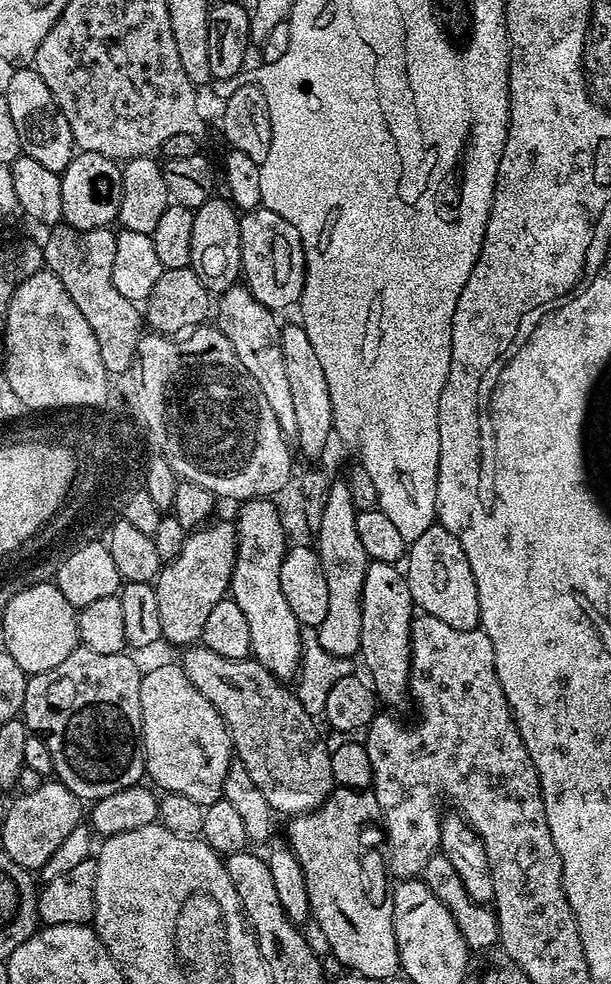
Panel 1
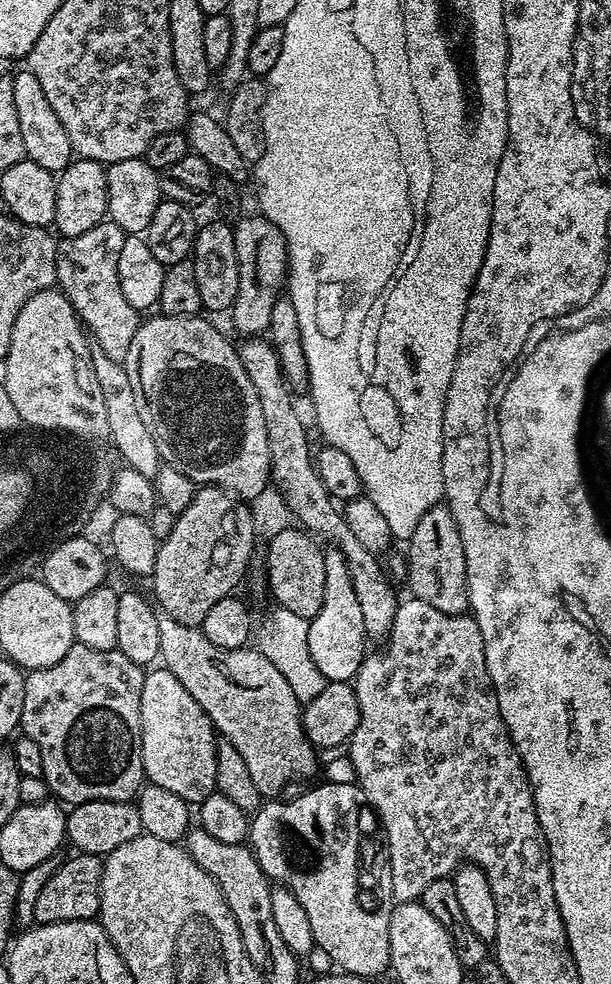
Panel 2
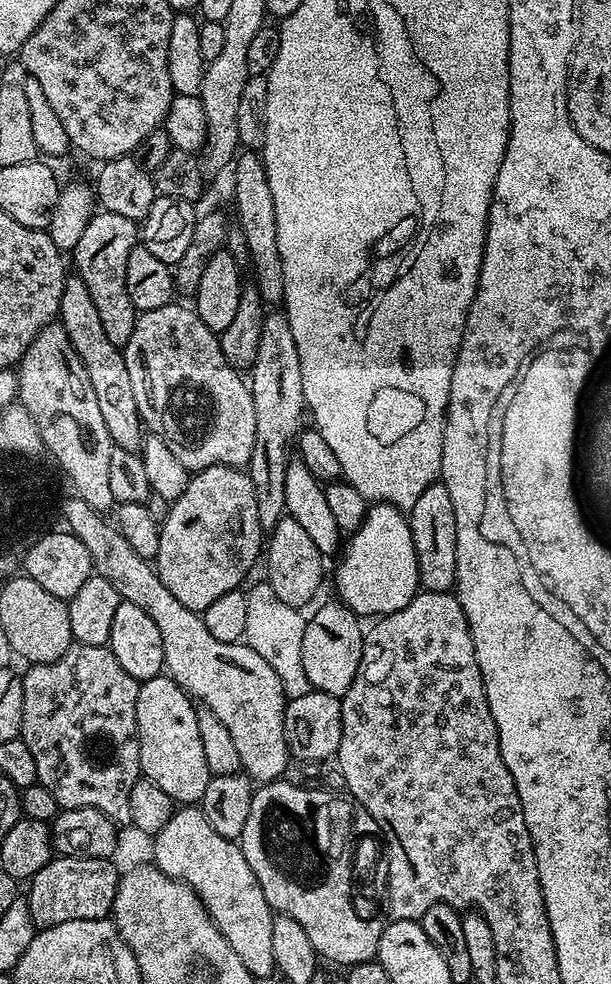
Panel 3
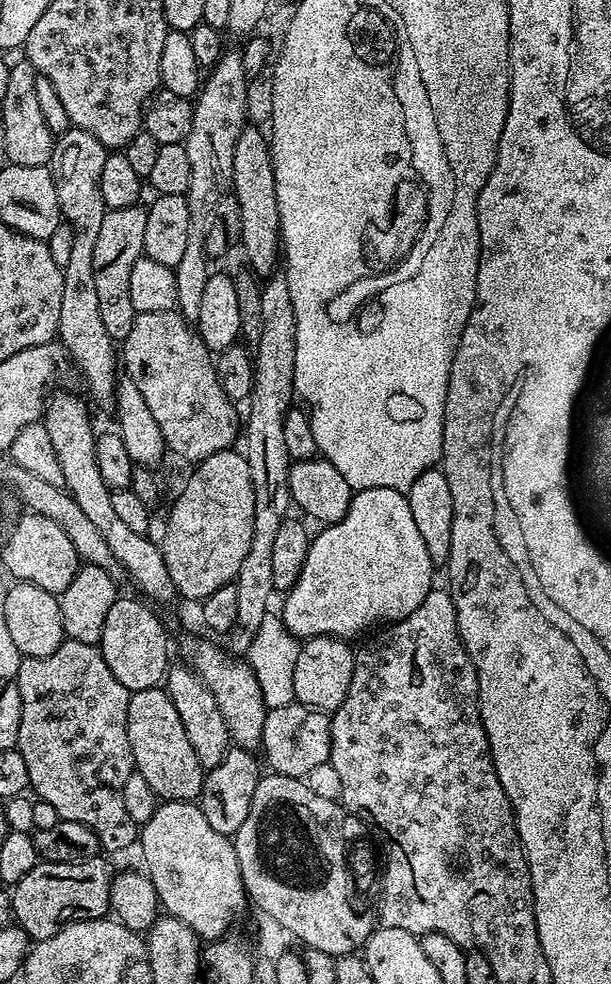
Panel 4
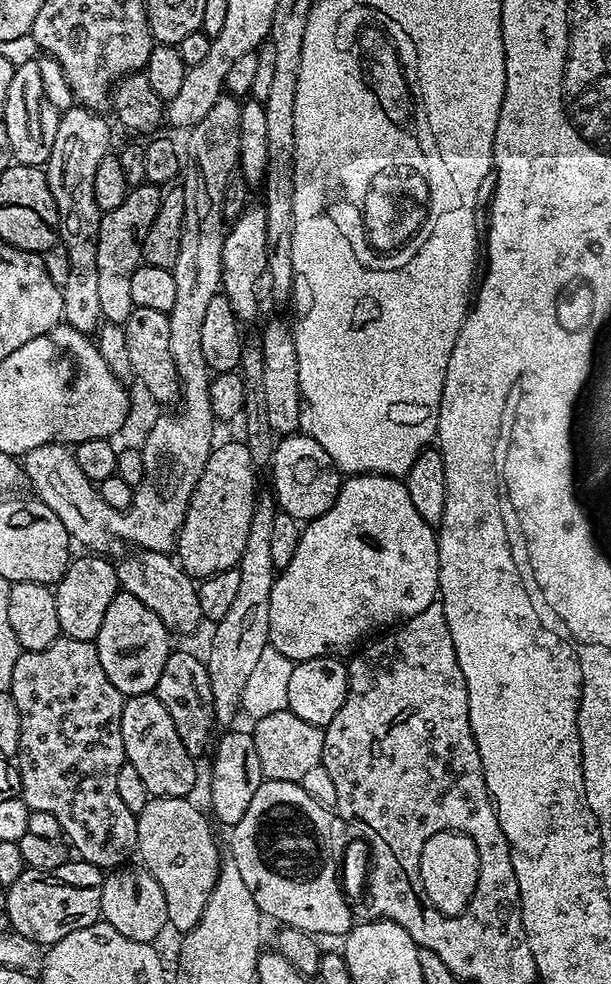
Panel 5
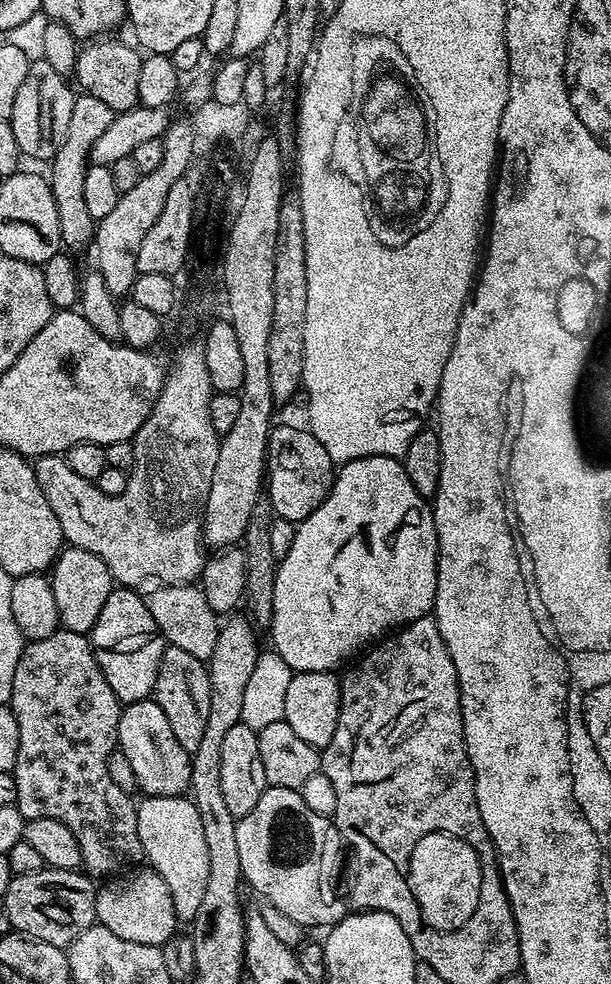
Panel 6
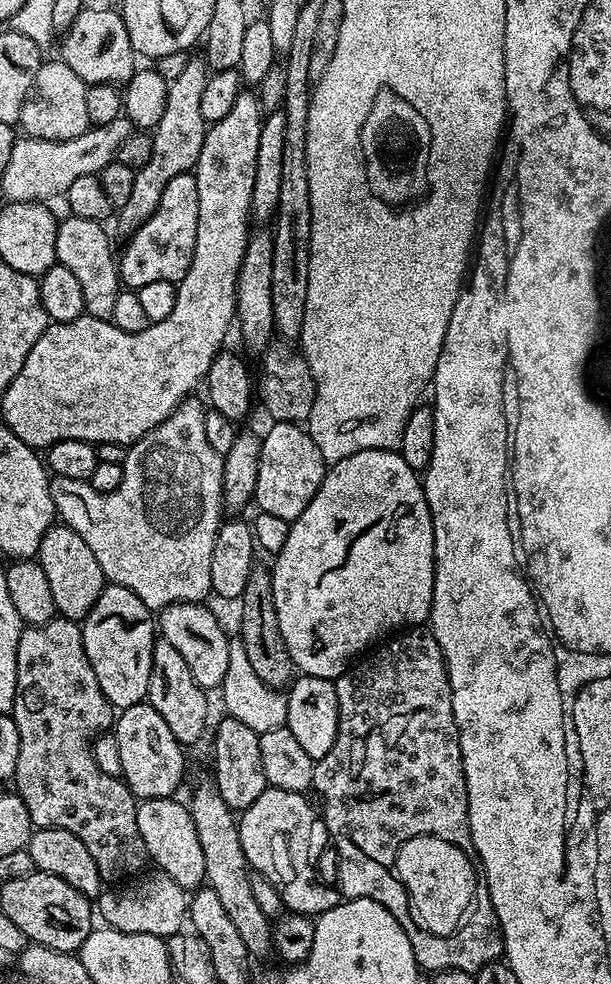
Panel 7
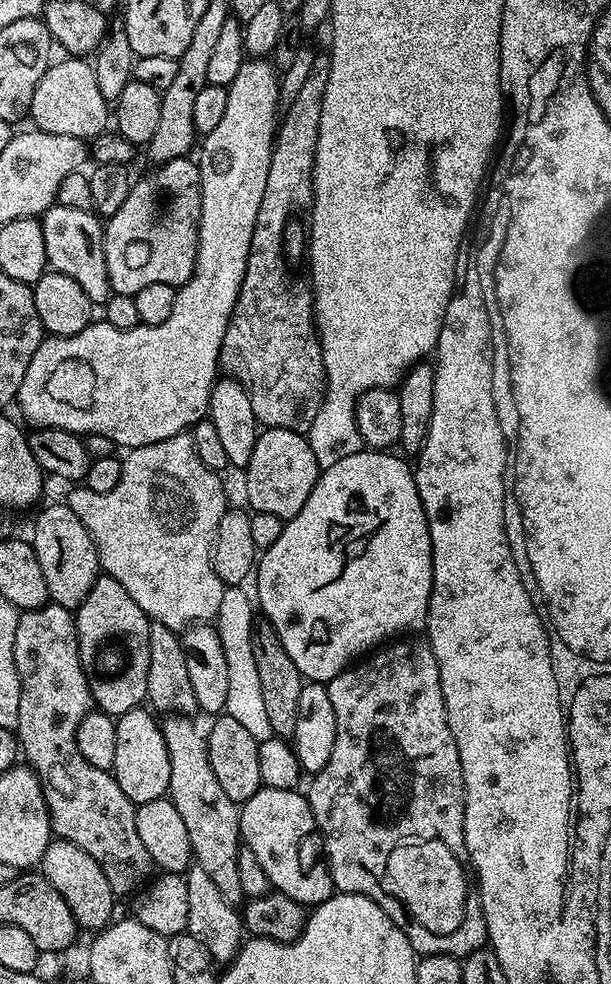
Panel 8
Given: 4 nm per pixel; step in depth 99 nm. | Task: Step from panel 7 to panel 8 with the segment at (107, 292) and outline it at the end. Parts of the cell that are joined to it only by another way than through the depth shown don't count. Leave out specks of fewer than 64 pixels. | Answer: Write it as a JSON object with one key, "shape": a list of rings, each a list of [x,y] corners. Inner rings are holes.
{"shape":[[[55,203],[52,207],[44,211],[44,215],[39,217],[42,226],[42,238],[46,242],[46,258],[48,268],[54,272],[66,274],[66,278],[74,278],[82,290],[86,290],[86,298],[94,306],[103,306],[108,297],[113,295],[110,286],[110,278],[106,274],[106,254],[104,253],[104,224],[101,217],[92,210],[74,210],[74,206],[62,206]]]}

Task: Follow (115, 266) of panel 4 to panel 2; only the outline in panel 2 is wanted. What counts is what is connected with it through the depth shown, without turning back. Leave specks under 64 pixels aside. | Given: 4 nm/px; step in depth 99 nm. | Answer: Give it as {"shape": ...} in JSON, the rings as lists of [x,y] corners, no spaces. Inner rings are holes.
{"shape":[[[105,222],[86,230],[86,234],[69,236],[56,245],[56,284],[59,291],[74,306],[77,316],[106,358],[123,362],[130,351],[130,341],[138,334],[142,322],[137,312],[122,294],[122,282],[118,282],[118,254],[122,254],[122,242],[126,233],[118,225]]]}

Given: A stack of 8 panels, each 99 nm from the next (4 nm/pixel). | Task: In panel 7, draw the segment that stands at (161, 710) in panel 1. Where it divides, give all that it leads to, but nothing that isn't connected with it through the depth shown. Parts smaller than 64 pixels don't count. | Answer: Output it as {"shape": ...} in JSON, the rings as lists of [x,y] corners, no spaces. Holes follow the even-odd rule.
{"shape":[[[145,702],[123,709],[115,717],[114,735],[118,738],[118,750],[122,757],[122,779],[133,796],[146,801],[163,800],[177,795],[176,787],[184,780],[185,749],[178,742],[178,738],[170,734],[170,726],[166,726],[162,714],[158,714],[158,710],[154,710],[152,704]]]}

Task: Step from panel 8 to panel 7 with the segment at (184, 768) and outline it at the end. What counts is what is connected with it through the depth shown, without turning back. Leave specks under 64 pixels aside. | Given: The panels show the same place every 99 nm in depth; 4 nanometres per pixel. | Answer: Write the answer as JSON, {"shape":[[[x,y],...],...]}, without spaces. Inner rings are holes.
{"shape":[[[211,783],[200,784],[193,790],[190,811],[194,818],[194,830],[198,830],[202,859],[206,862],[204,878],[207,887],[212,888],[214,894],[218,894],[218,899],[222,901],[226,914],[230,914],[230,922],[234,922],[238,935],[242,937],[242,942],[246,942],[249,957],[256,958],[256,956],[266,955],[267,952],[271,953],[274,948],[272,943],[274,924],[269,916],[262,914],[254,893],[250,891],[252,875],[248,867],[248,859],[242,850],[242,838],[237,817]]]}

